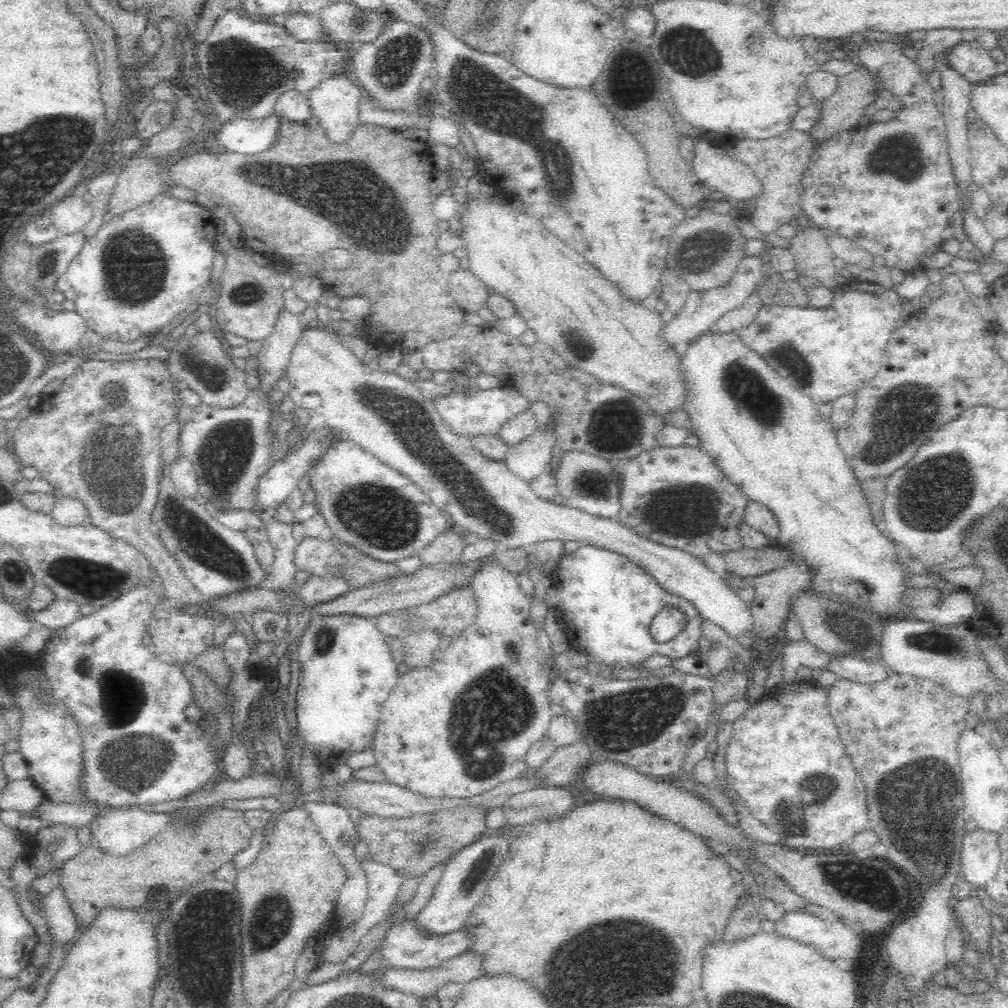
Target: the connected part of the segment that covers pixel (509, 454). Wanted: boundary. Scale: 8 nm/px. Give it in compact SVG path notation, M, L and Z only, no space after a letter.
M549 425L548 431L536 430L524 440L508 446L502 454L502 463L512 474L529 483L540 472L548 470L553 445L556 444Z

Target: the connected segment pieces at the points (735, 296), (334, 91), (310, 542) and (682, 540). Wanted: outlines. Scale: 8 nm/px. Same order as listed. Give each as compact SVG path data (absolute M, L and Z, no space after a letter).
M744 256L737 271L722 286L714 287L702 292L690 292L686 301L686 306L680 311L680 314L674 320L667 320L664 333L670 342L678 344L689 344L698 336L707 332L710 326L725 312L740 307L747 297L756 289L761 277L768 272L767 266L757 257Z
M326 79L317 88L310 91L308 96L312 117L320 122L319 126L324 130L326 140L330 144L346 144L360 126L358 118L361 114L358 112L358 104L363 100L362 89L350 79Z
M306 537L297 545L296 565L303 576L324 575L326 567L337 567L342 563L340 553L321 537Z
M682 445L676 448L656 446L642 452L633 459L619 463L623 472L623 491L621 492L621 508L624 510L619 523L628 530L648 538L652 542L674 547L696 557L706 558L712 552L740 549L743 546L741 526L745 522L745 510L751 498L729 479L725 468L716 456L711 456L701 447Z

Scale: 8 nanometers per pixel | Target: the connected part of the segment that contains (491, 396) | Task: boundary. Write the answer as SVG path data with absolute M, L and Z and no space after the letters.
M499 386L490 390L478 389L462 395L460 391L456 394L440 399L435 402L435 407L441 413L445 423L450 426L454 434L496 434L500 426L509 418L521 415L523 412L530 411L532 403L523 396L518 395L512 388Z

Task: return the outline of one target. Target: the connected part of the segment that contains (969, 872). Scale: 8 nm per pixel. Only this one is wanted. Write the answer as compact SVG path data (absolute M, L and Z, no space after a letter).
M976 830L964 838L959 862L966 880L975 886L976 891L979 892L989 880L996 878L1001 859L998 834Z

